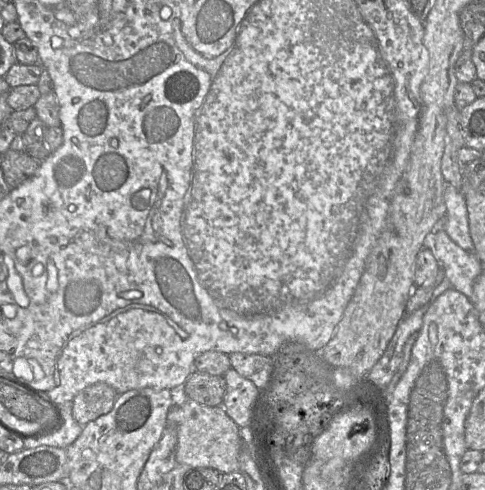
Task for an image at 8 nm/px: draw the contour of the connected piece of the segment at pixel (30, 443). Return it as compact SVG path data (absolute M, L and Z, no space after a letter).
M72 401L57 405L62 419L61 428L58 431L39 439L23 440L24 449L33 449L39 446L51 446L65 450L79 437L82 432L82 426L73 418Z

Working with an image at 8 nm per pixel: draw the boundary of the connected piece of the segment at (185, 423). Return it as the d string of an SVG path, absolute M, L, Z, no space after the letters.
M187 399L181 405L173 405L167 414L167 424L175 425L177 431L177 464L189 468L207 467L221 474L239 471L239 455L242 449L239 426L220 406L200 405Z

